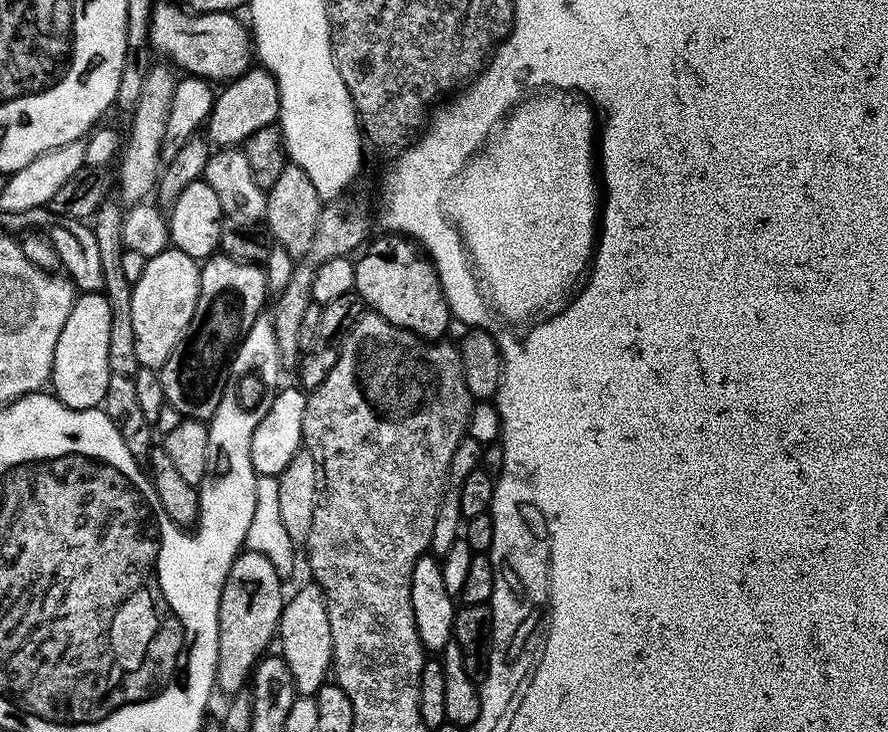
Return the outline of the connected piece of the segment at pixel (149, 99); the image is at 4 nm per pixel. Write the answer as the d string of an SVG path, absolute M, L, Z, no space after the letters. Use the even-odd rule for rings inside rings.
M156 64L144 76L140 84L140 94L136 102L130 134L123 141L122 151L118 156L120 162L120 192L128 202L140 202L148 191L158 184L158 169L161 167L159 148L165 145L167 119L171 109L171 100L178 81L169 64Z

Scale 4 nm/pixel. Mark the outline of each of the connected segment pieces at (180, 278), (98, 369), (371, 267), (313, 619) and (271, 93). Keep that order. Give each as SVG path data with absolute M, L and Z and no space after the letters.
M169 246L147 259L130 296L130 324L134 336L134 356L141 367L153 370L169 360L173 350L187 335L200 293L200 267L197 259Z
M81 293L72 305L69 318L58 336L50 386L57 400L70 409L84 411L99 407L105 400L110 372L112 306L105 293Z
M380 234L376 241L373 239L367 245L368 253L361 260L355 261L356 282L355 291L359 299L373 312L386 318L394 326L404 328L413 336L425 342L440 342L448 332L448 299L444 296L444 289L440 286L440 276L436 273L436 266L431 259L409 237L399 234Z
M315 591L298 592L285 601L278 629L278 644L280 640L282 648L280 654L295 679L297 693L302 696L315 695L325 683L332 666L332 631L327 601L321 591Z
M252 66L221 88L206 121L206 134L213 145L220 148L243 145L244 141L249 140L258 130L277 123L280 115L280 90L267 68Z

